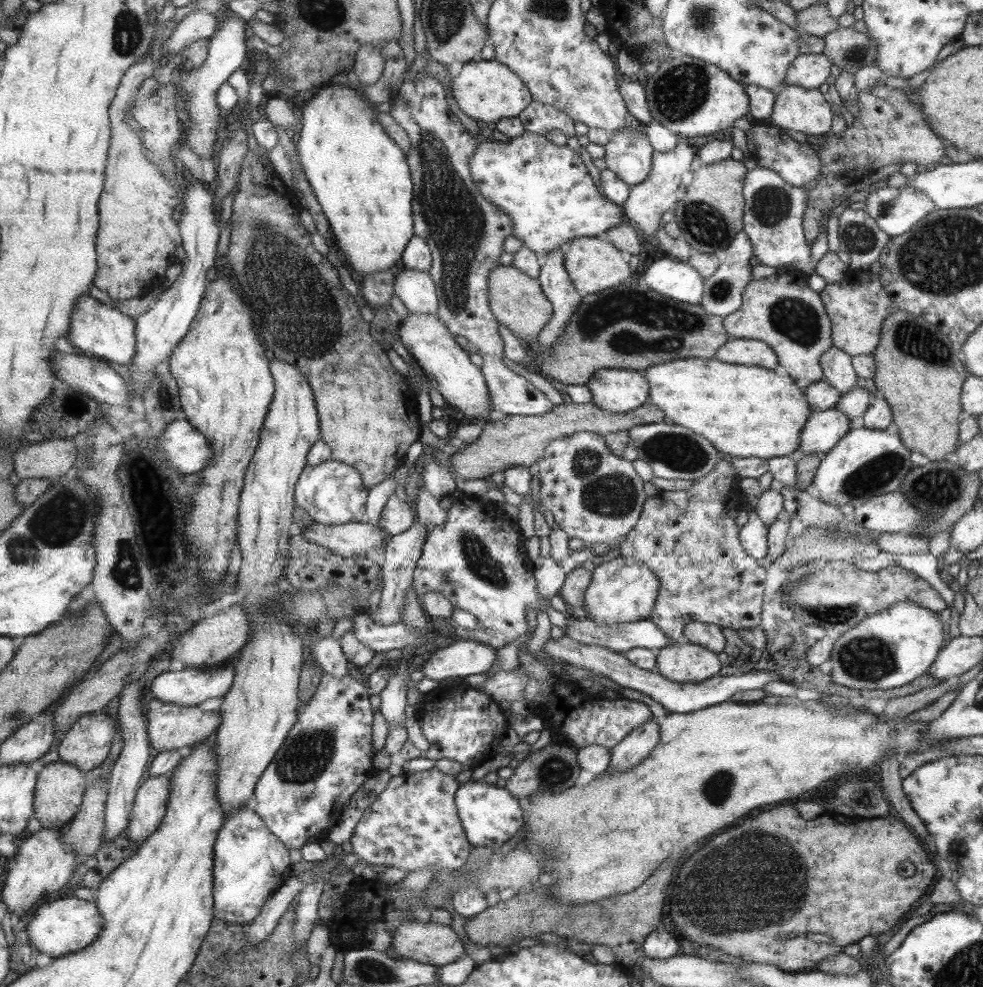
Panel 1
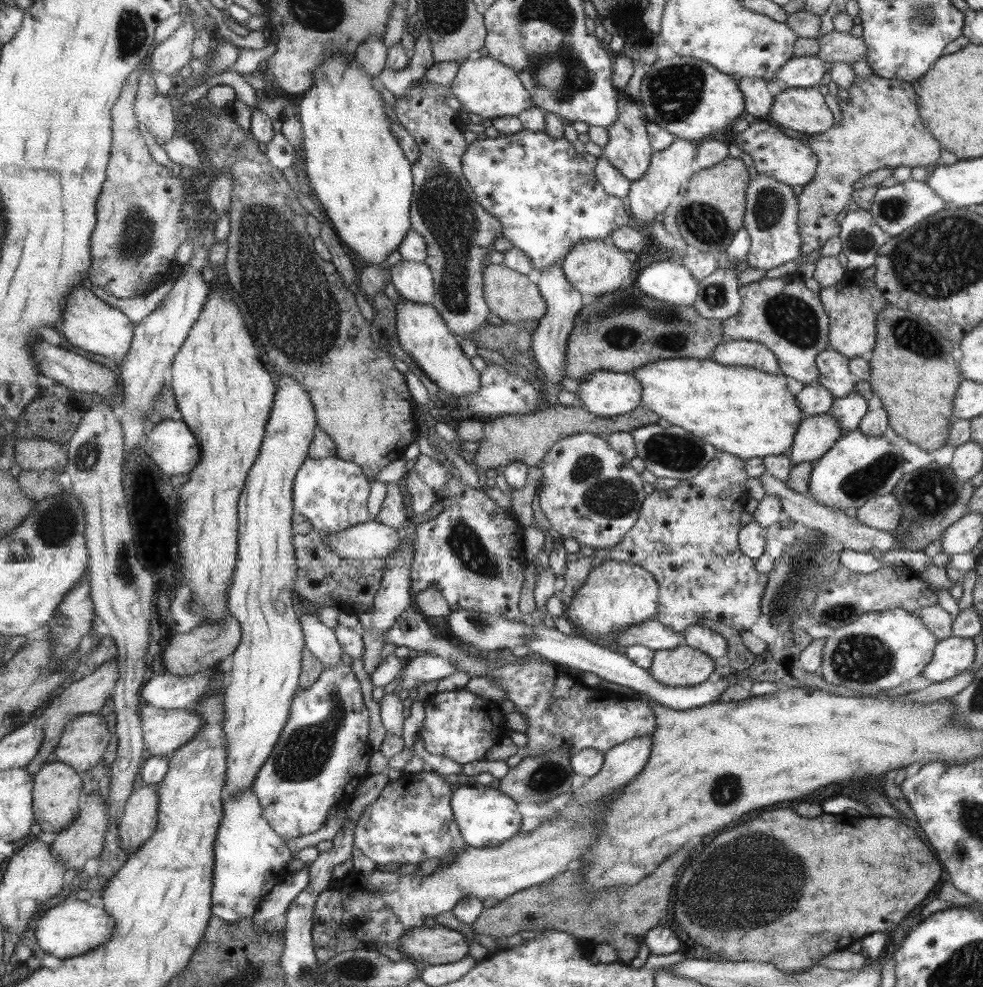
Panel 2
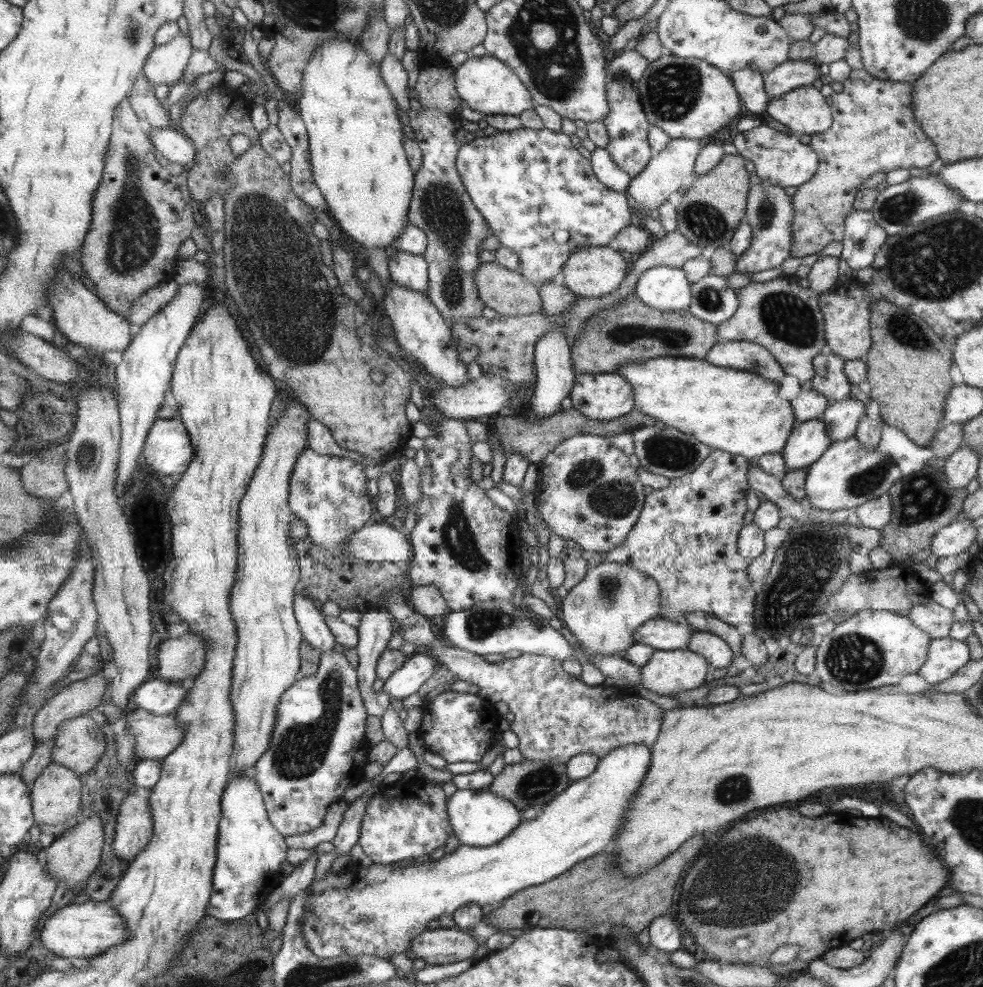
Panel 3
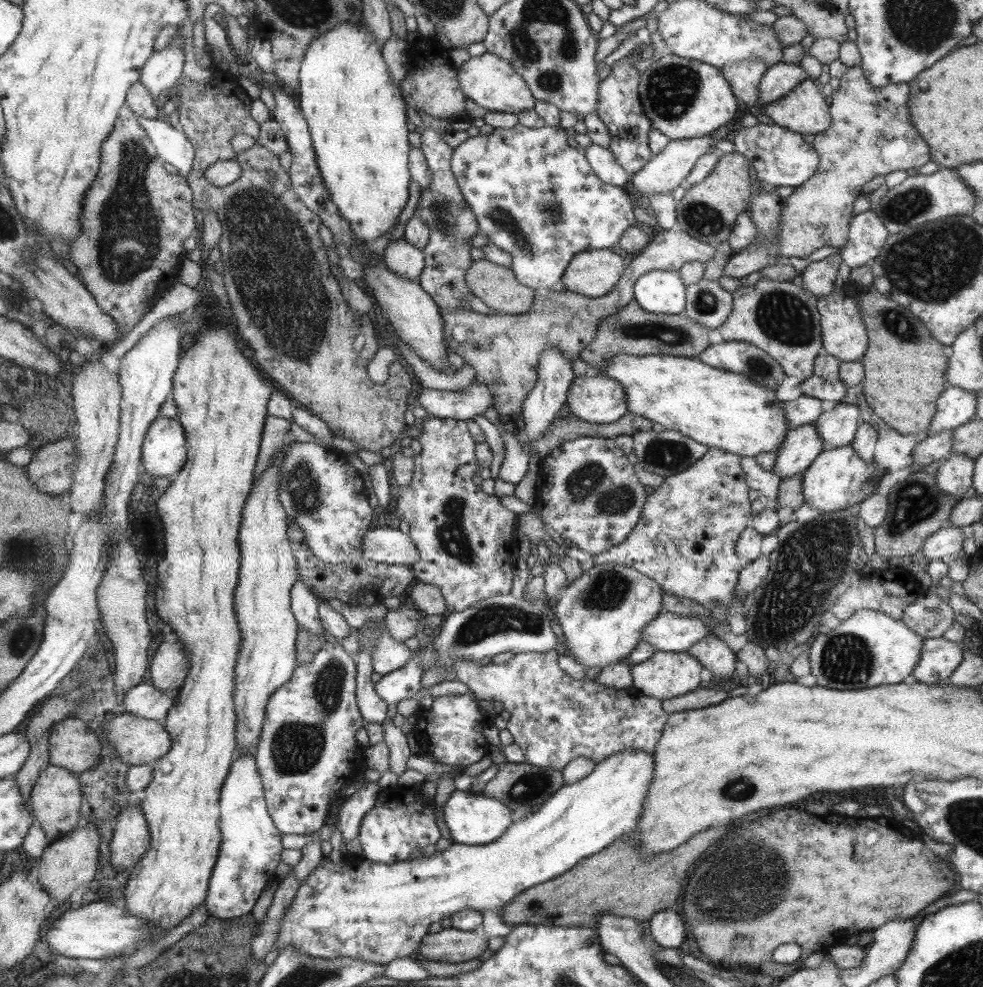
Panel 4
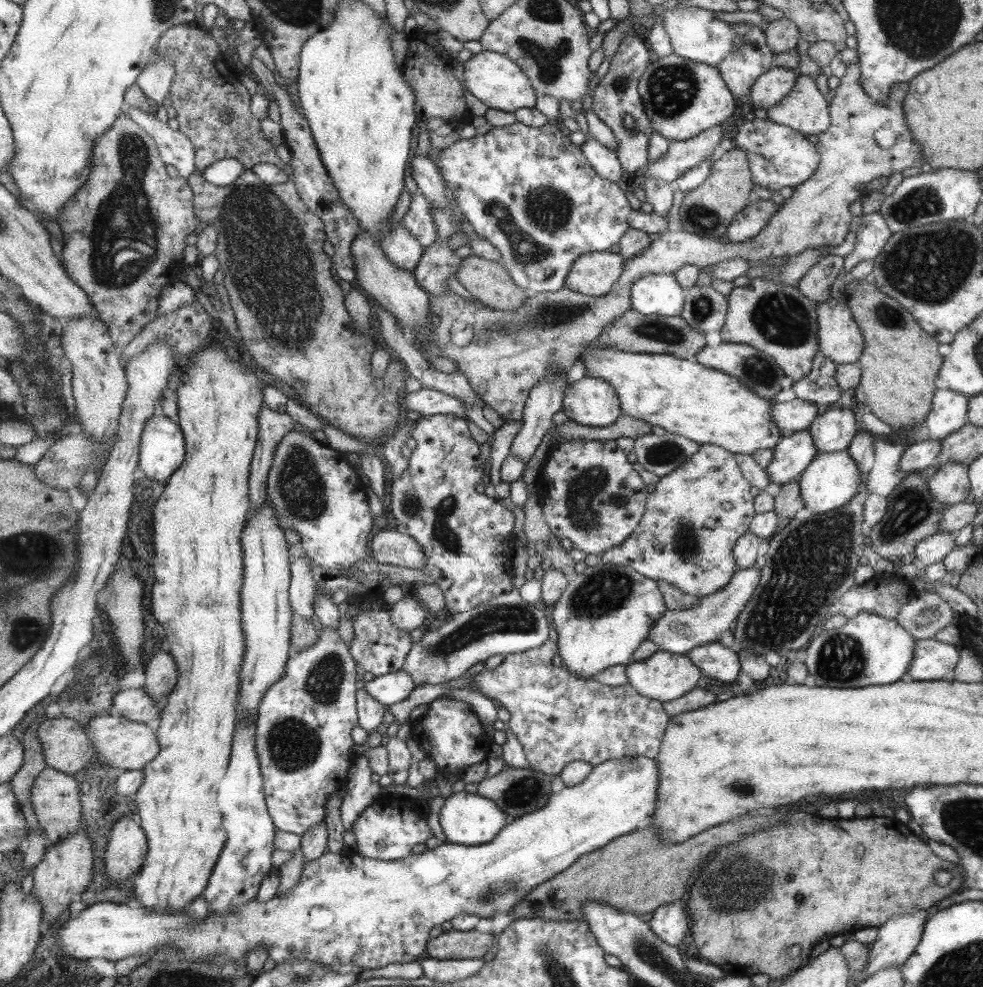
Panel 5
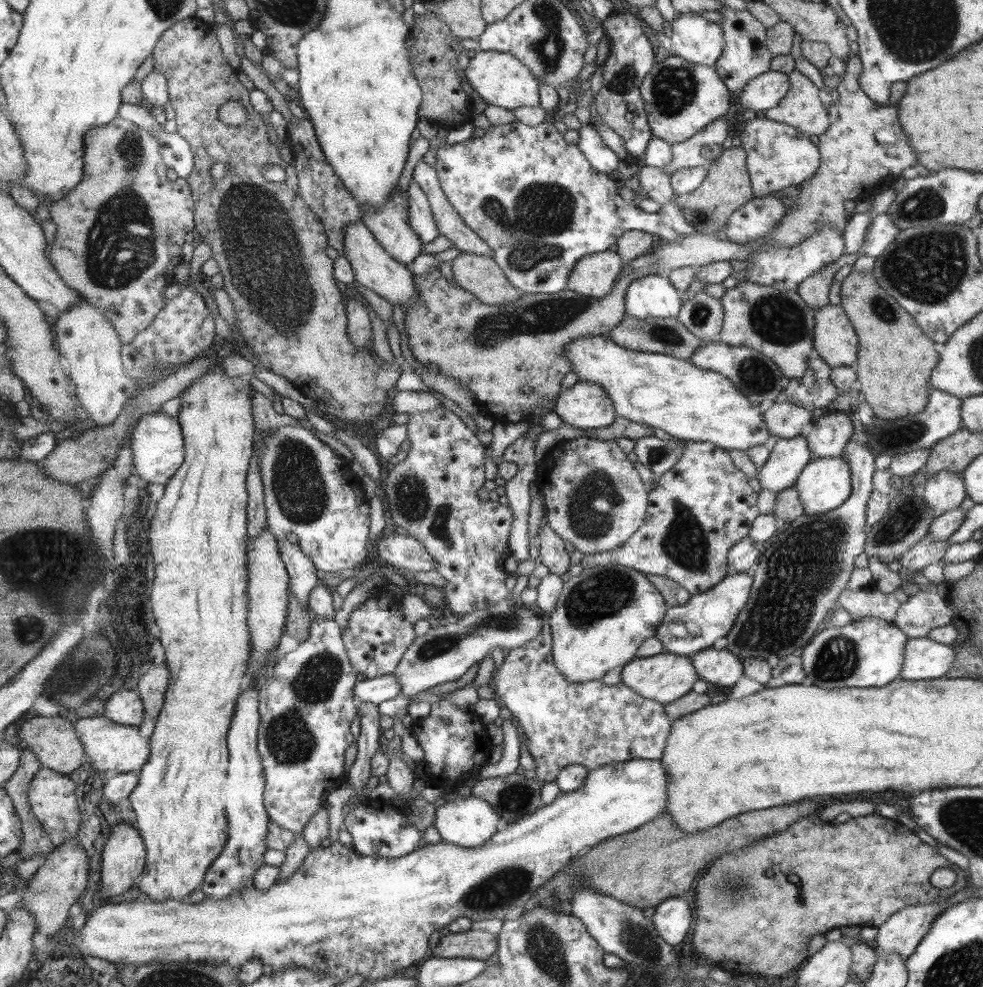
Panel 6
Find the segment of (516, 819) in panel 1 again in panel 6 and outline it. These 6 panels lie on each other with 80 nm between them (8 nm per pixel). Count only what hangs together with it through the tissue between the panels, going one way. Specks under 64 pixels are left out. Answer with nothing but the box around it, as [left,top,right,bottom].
[433,796,497,848]

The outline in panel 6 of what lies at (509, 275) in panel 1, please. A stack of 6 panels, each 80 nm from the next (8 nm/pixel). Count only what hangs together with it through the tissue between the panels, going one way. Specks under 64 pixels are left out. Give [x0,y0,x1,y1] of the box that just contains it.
[451,252,522,305]

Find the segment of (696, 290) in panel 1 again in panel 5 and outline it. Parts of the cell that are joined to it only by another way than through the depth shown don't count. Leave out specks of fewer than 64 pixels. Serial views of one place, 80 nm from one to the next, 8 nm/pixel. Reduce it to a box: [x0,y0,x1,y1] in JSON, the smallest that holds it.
[631,274,684,317]

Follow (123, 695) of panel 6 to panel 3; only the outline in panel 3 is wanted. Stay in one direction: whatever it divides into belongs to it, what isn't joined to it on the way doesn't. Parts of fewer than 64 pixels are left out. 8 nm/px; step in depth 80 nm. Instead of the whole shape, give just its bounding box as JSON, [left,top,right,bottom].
[132,676,189,716]

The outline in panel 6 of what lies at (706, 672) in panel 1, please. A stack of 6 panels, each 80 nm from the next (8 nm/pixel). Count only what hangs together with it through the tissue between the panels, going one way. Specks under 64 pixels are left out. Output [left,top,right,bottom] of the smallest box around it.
[620,650,699,705]

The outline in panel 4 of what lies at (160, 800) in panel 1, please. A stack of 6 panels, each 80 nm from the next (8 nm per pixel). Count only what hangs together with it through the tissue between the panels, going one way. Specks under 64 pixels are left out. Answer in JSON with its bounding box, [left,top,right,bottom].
[111,801,151,872]

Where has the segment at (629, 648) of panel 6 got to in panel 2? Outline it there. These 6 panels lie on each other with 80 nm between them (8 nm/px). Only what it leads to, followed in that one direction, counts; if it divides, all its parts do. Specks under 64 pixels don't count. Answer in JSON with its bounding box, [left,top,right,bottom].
[564,558,659,648]

